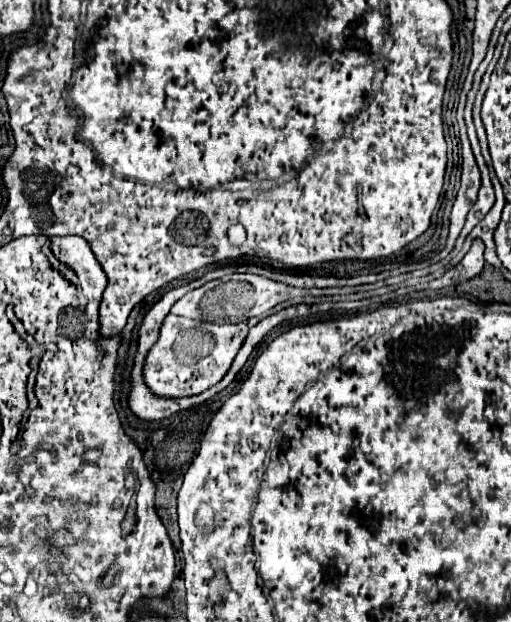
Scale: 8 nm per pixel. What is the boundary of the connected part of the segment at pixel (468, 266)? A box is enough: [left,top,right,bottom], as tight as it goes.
[430,240,484,288]

